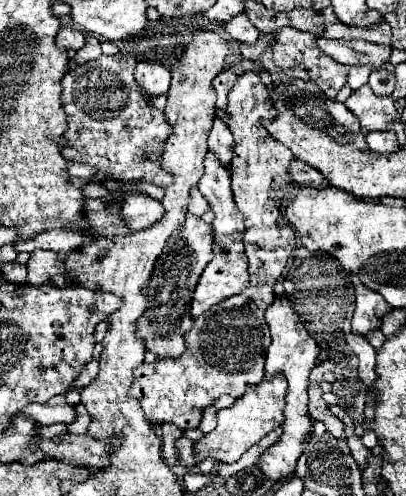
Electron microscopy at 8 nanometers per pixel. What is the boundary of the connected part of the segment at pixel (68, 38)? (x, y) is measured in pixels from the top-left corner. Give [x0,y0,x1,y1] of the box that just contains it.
[56,28,84,50]

